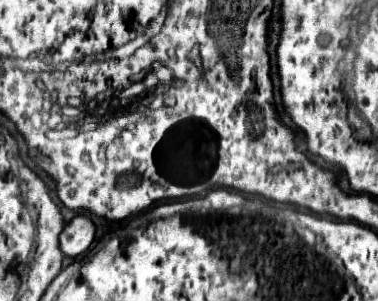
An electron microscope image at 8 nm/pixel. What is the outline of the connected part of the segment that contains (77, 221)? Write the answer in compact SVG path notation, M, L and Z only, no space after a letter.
M88 216L72 218L66 224L66 228L60 232L60 238L58 238L62 254L68 258L76 258L82 252L86 252L94 240L94 232L96 228Z

